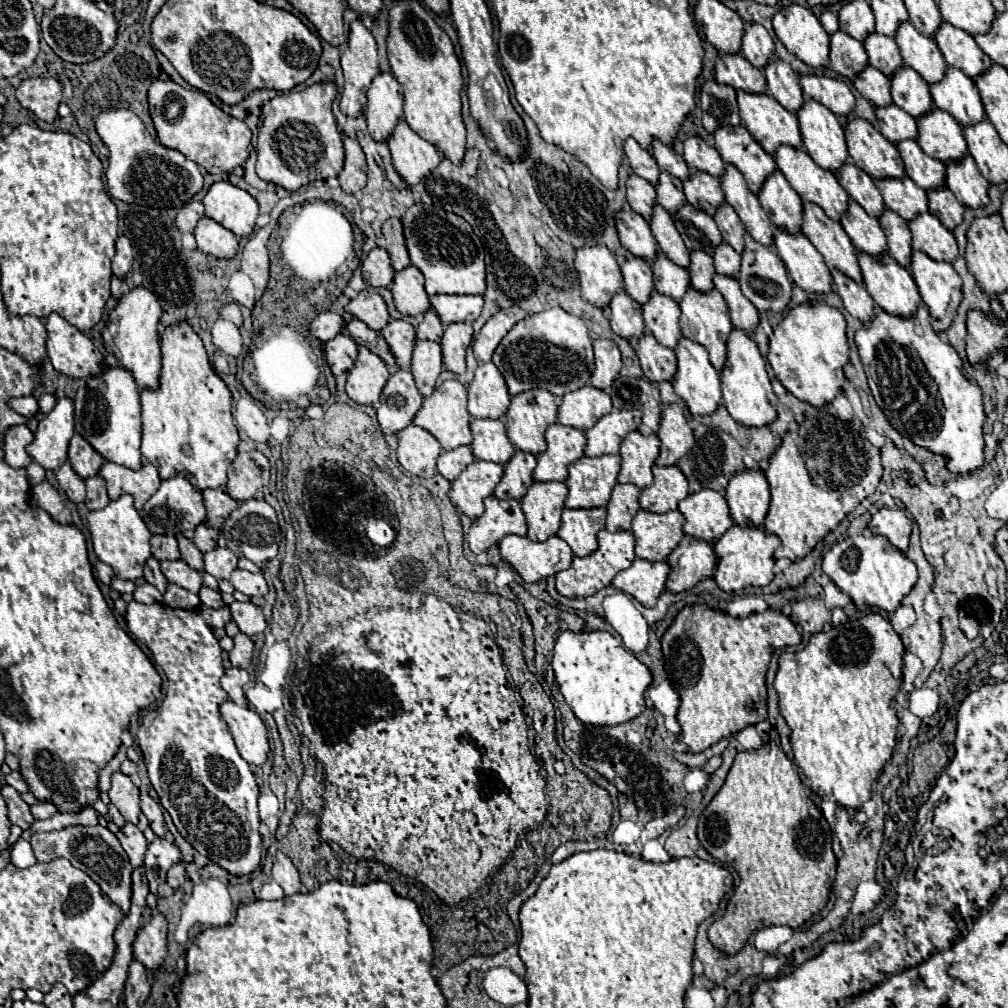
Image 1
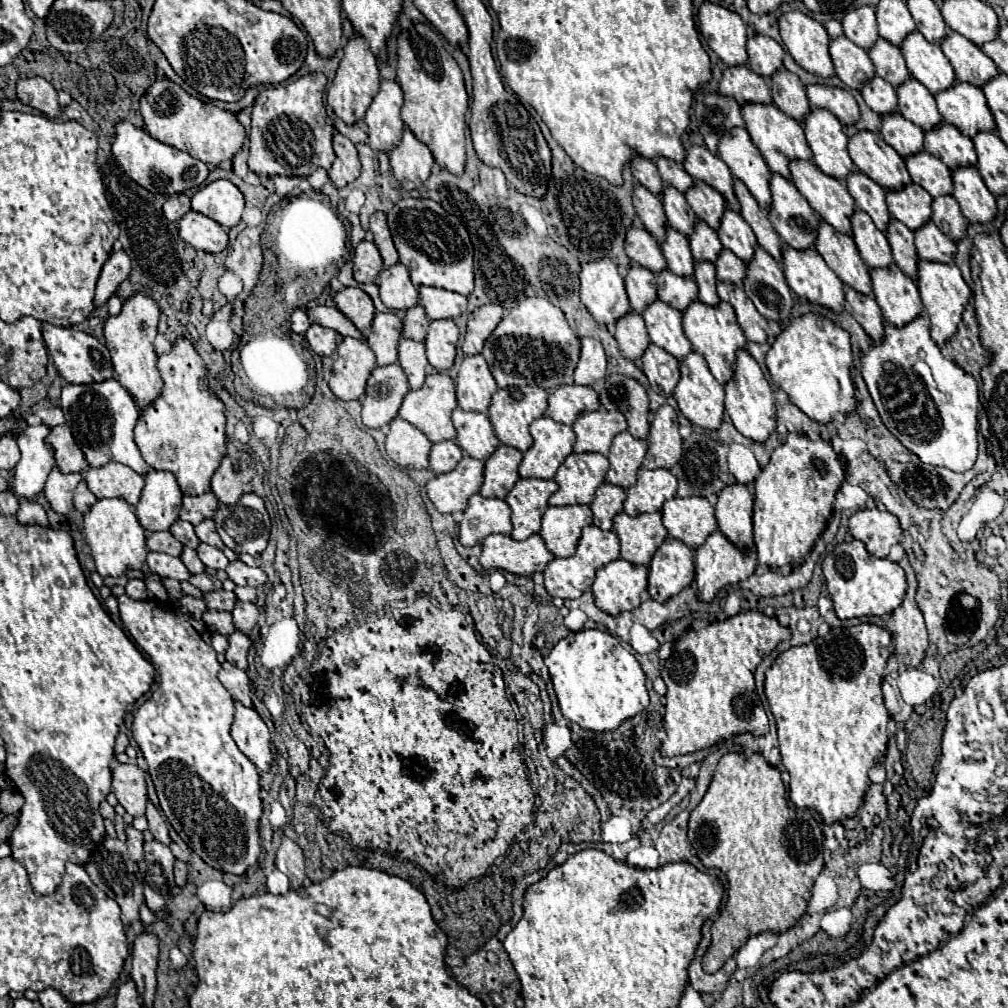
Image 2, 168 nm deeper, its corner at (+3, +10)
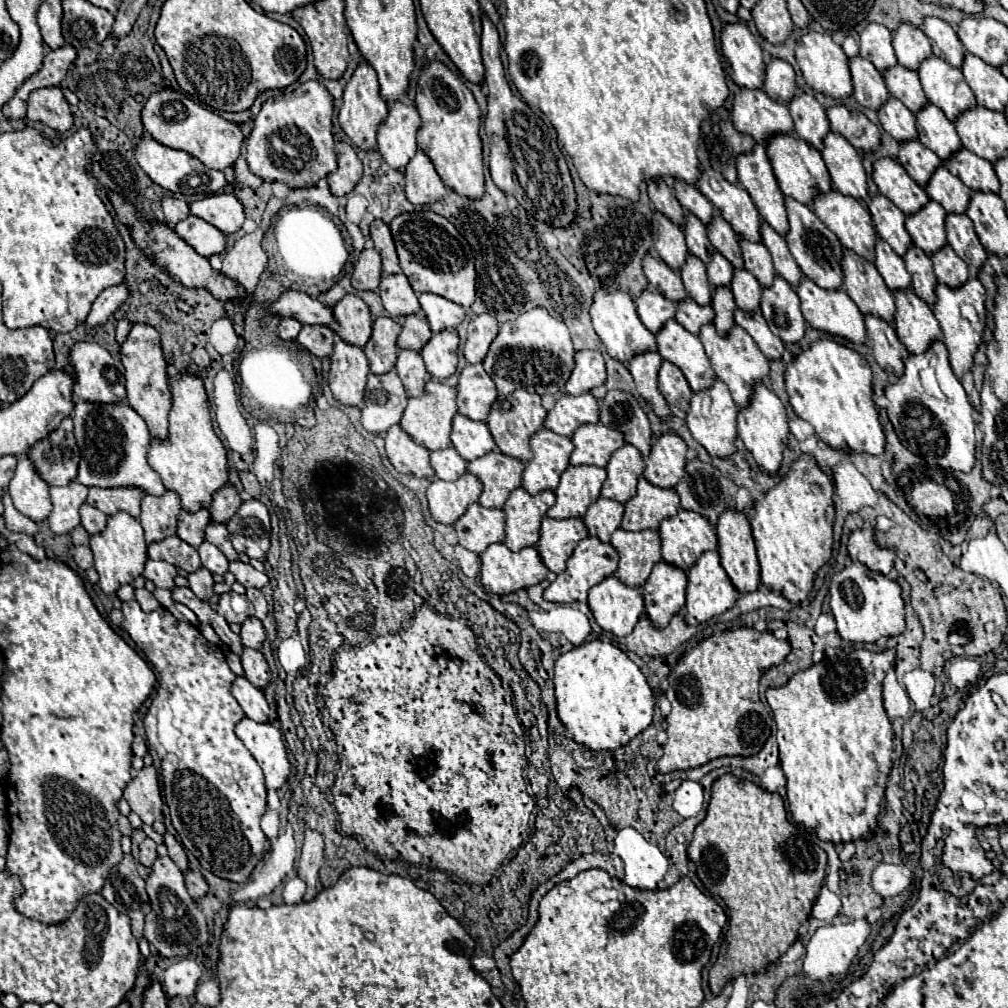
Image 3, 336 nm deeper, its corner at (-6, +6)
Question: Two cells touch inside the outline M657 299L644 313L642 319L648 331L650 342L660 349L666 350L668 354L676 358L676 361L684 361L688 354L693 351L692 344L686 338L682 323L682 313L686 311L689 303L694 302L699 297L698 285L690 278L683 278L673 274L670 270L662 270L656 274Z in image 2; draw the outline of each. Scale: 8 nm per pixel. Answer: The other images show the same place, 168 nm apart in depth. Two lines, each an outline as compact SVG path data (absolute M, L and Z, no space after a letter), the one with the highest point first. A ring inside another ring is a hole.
M662 270L656 274L657 299L668 306L684 313L689 303L699 297L698 285L690 278L683 278L673 274L670 270Z
M656 299L641 315L650 342L666 350L676 361L684 361L693 351L692 344L684 333L682 313L679 310Z

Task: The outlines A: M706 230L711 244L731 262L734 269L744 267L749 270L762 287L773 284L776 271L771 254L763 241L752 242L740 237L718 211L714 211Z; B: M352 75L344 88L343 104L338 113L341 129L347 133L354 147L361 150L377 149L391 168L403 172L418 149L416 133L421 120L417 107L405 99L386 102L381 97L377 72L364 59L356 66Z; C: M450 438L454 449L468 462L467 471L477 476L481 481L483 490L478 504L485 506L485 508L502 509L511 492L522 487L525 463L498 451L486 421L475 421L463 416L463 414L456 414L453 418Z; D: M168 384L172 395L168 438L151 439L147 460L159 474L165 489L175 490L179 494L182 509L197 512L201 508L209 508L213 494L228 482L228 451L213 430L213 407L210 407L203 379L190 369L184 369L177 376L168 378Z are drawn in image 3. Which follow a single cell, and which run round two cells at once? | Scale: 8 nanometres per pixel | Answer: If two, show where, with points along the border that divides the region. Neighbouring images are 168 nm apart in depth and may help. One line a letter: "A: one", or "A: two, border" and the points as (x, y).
A: two, border (739, 236), (738, 246), (744, 266)
B: two, border (388, 103), (386, 115), (377, 126), (375, 132), (376, 148)
C: two, border (497, 451), (489, 451), (468, 462)
D: one

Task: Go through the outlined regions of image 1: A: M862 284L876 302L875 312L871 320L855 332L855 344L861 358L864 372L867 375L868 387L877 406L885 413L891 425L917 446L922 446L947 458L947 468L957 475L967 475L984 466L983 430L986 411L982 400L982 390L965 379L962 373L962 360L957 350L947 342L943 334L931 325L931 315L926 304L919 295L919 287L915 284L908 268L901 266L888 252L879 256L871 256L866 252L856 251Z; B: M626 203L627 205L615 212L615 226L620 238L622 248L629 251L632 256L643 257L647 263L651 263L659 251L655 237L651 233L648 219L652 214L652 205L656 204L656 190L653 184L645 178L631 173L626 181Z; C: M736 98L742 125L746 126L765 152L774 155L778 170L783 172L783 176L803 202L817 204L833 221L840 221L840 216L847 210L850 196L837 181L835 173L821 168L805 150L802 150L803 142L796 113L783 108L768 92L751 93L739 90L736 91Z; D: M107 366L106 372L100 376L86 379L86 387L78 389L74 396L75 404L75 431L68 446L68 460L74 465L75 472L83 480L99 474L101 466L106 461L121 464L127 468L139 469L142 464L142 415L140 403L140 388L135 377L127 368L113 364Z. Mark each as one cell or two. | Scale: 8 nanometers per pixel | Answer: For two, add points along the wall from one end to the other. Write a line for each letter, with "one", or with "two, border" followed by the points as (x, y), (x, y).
A: two, border (921, 300), (915, 306), (915, 310), (906, 316), (888, 312), (883, 307), (876, 305)
B: two, border (627, 205), (637, 212), (647, 220)
C: two, border (801, 149), (787, 143), (781, 143), (775, 149), (774, 154)
D: two, border (76, 433), (91, 446), (105, 461)

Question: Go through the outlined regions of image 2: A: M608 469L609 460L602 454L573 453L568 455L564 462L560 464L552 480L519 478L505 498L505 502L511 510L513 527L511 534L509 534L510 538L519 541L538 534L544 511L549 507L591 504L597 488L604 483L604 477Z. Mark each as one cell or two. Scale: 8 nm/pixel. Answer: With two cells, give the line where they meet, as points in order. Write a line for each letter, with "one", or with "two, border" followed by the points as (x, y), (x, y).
A: two, border (553, 478), (557, 488), (547, 499), (549, 506)

